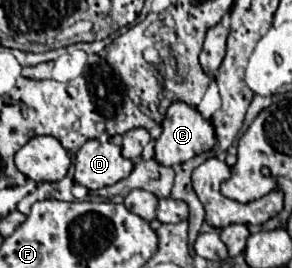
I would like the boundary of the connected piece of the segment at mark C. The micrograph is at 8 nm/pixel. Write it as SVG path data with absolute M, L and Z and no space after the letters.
M174 102L168 112L166 118L162 122L162 134L156 140L154 152L156 152L156 162L162 166L174 166L174 164L182 164L190 158L194 158L196 154L202 154L206 150L210 150L216 144L214 138L214 126L210 120L204 120L202 114L198 114L196 108L184 104L184 102Z

